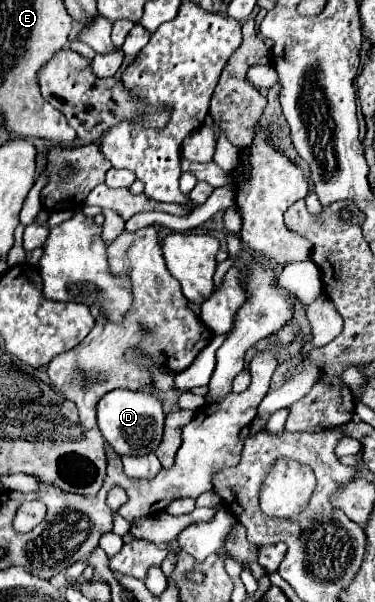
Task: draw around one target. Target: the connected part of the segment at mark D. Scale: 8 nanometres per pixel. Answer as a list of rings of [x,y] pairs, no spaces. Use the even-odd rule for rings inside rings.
[[[112,390],[104,394],[104,398],[96,406],[98,430],[104,440],[114,448],[116,454],[124,456],[140,456],[154,452],[162,440],[164,428],[164,412],[162,404],[156,396],[148,392],[132,392],[132,390]]]

